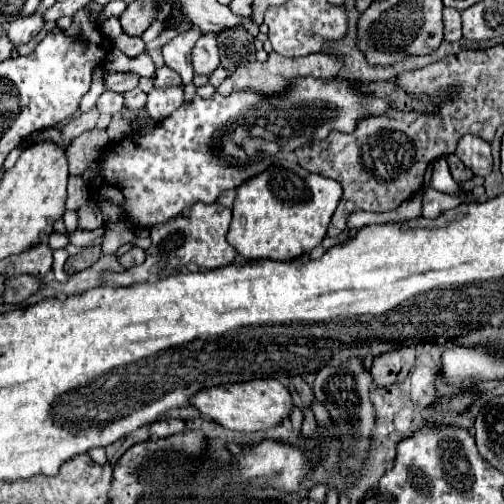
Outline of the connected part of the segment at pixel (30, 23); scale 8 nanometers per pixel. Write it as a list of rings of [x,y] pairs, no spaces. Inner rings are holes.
[[[37,11],[33,13],[33,17],[23,17],[23,19],[13,21],[7,29],[7,37],[13,41],[13,45],[21,45],[33,39],[43,29],[43,25],[45,25],[43,15]]]

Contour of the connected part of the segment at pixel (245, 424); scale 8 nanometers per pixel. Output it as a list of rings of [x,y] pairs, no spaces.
[[[253,379],[243,383],[227,383],[209,389],[201,389],[191,397],[191,405],[203,415],[211,417],[225,429],[243,431],[243,433],[257,433],[271,427],[277,427],[285,415],[291,413],[293,399],[277,379]]]

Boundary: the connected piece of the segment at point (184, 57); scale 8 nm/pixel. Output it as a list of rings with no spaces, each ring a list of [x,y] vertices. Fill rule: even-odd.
[[[187,29],[187,31],[179,33],[175,39],[171,39],[167,45],[163,45],[165,63],[181,75],[183,85],[189,85],[193,81],[195,73],[193,73],[193,65],[191,65],[189,57],[191,57],[191,49],[199,37],[201,37],[201,31]]]

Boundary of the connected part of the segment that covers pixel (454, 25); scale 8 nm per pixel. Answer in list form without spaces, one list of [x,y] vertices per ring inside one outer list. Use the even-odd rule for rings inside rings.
[[[443,9],[443,25],[445,25],[445,41],[459,41],[461,35],[461,13],[457,9]]]

